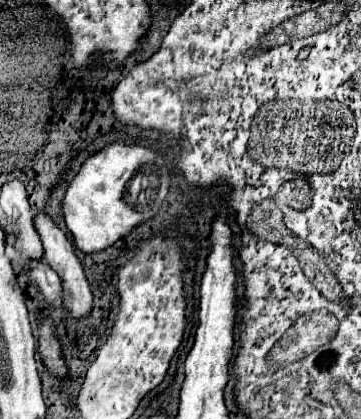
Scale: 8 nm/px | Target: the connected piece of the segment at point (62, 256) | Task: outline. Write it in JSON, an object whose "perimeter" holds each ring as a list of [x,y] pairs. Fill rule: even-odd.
{"perimeter":[[[38,212],[34,216],[34,226],[36,226],[36,232],[40,234],[42,238],[42,246],[44,246],[44,260],[58,272],[58,276],[62,278],[62,284],[64,284],[64,304],[66,308],[72,312],[74,318],[84,318],[88,316],[90,308],[92,308],[92,292],[90,292],[90,286],[88,286],[88,280],[84,276],[84,268],[80,264],[80,260],[76,258],[76,252],[68,240],[68,236],[58,228],[58,224],[46,214],[46,212]]]}

